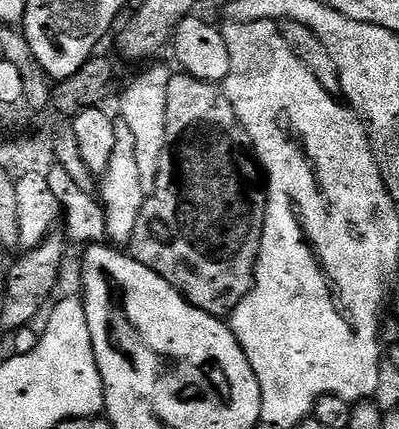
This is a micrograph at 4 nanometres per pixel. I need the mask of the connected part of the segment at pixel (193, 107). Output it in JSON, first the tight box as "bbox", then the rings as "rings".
{"bbox":[130,73,264,317],"rings":[[[185,73],[173,74],[168,86],[166,109],[168,110],[166,113],[166,149],[162,157],[160,172],[156,178],[156,186],[151,188],[150,194],[145,198],[144,208],[141,209],[141,216],[138,217],[137,228],[134,229],[130,242],[130,254],[133,259],[146,265],[146,269],[158,273],[158,277],[162,277],[176,292],[198,309],[217,317],[228,317],[250,293],[252,280],[256,277],[255,266],[257,259],[260,258],[260,242],[264,232],[264,207],[252,200],[252,195],[248,192],[247,185],[244,184],[244,175],[240,172],[239,165],[236,164],[236,151],[232,148],[232,142],[242,135],[242,124],[237,119],[230,101],[224,95],[220,83],[208,83],[206,80],[200,80],[196,76]]]}

